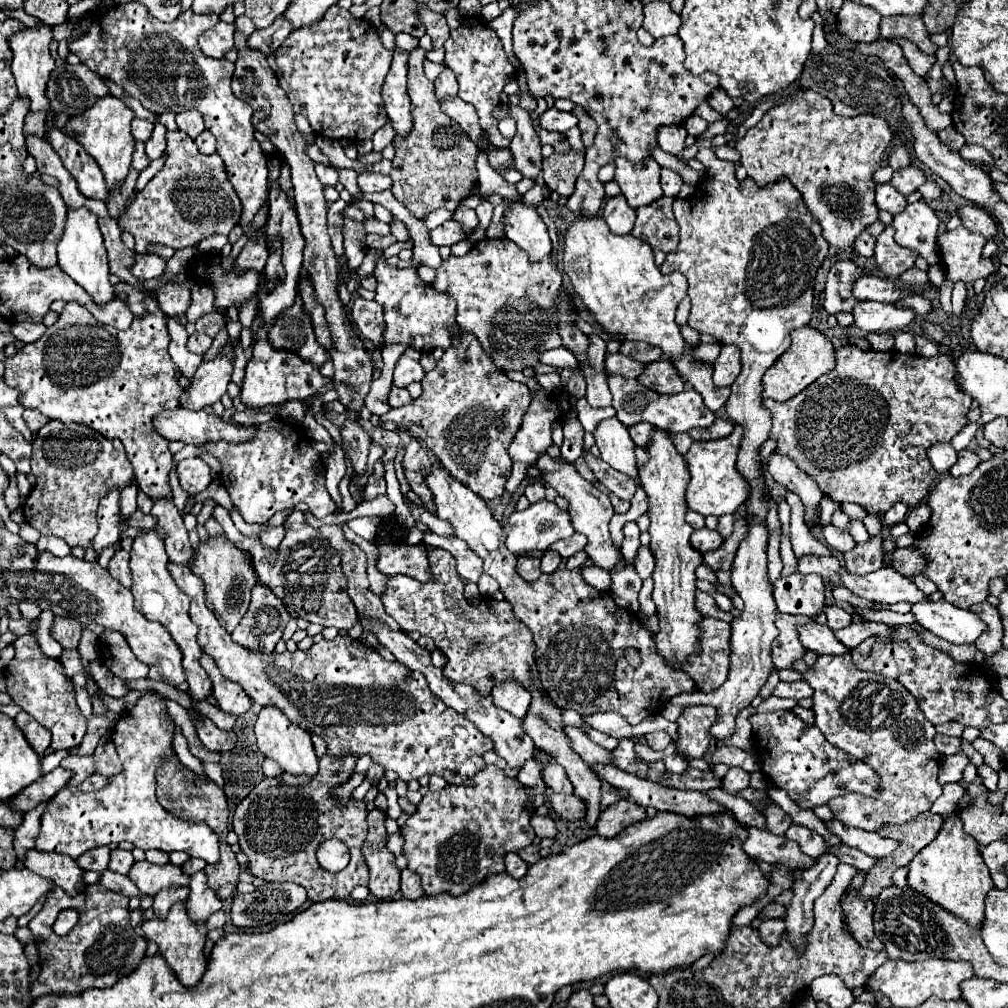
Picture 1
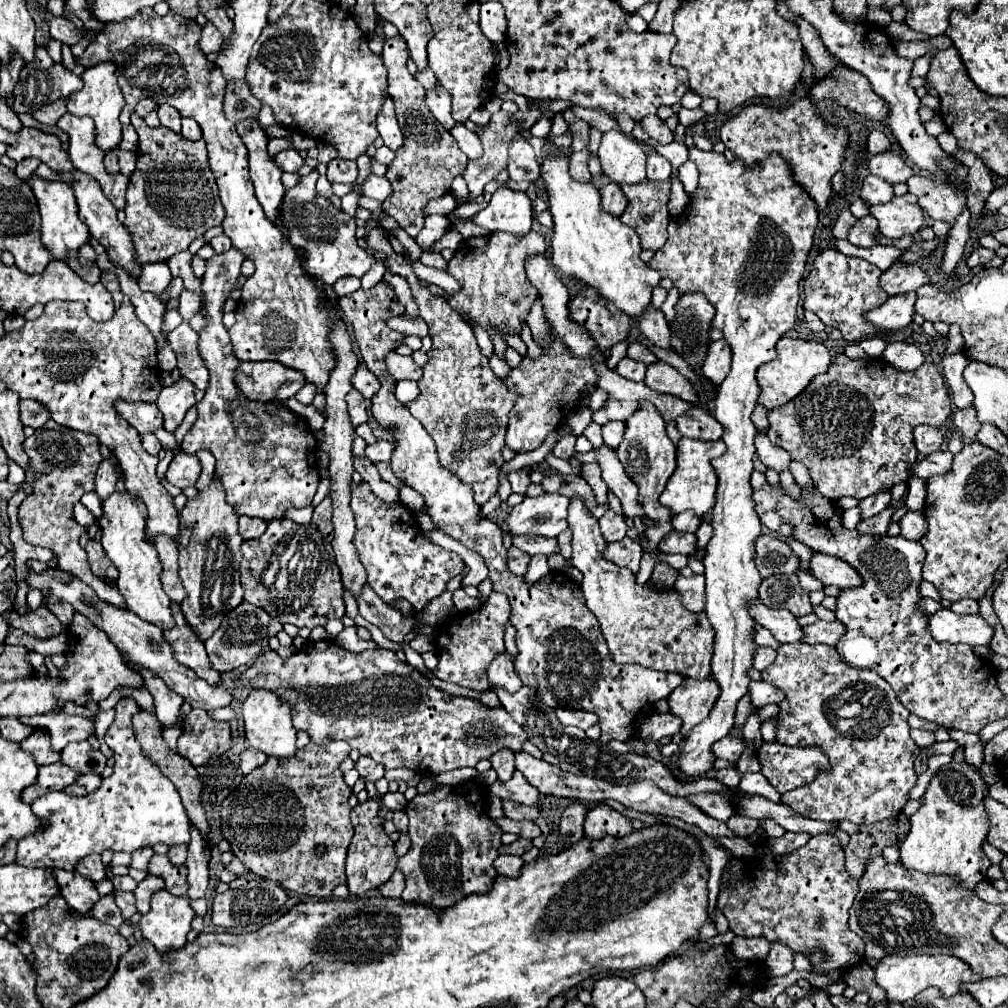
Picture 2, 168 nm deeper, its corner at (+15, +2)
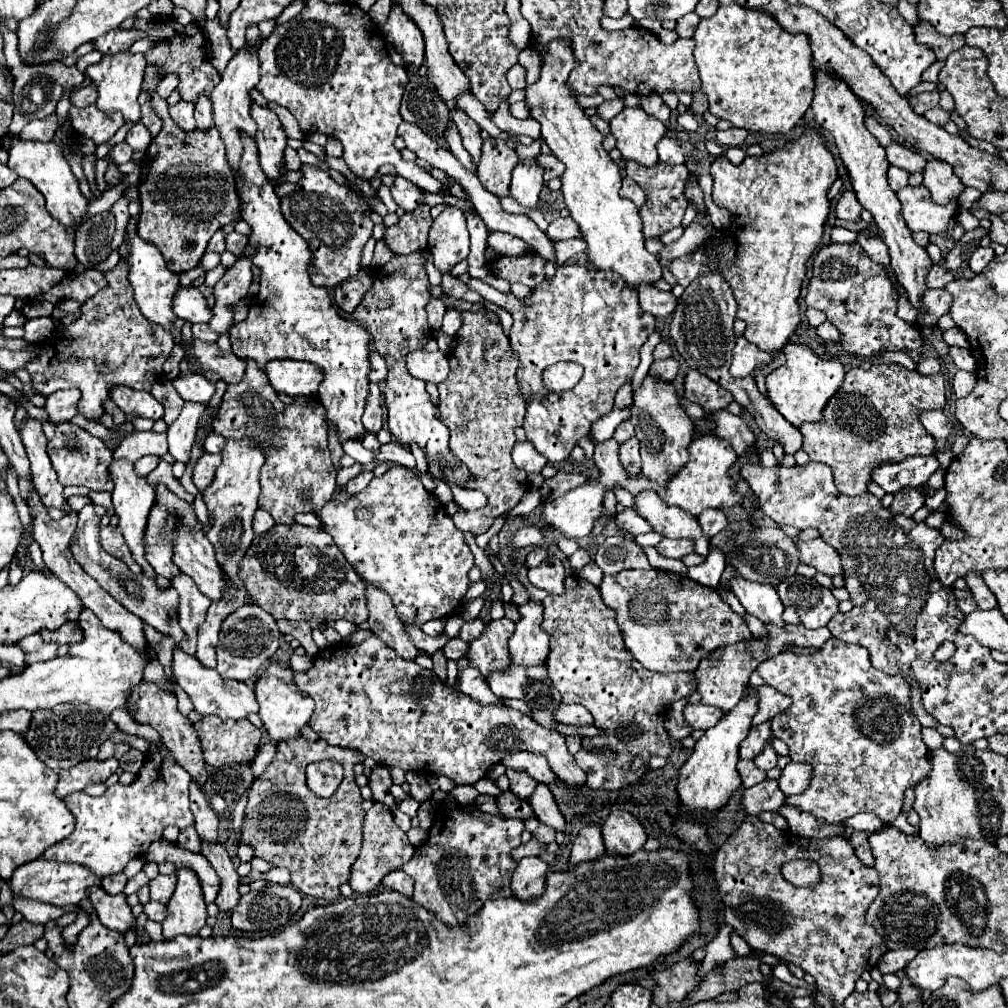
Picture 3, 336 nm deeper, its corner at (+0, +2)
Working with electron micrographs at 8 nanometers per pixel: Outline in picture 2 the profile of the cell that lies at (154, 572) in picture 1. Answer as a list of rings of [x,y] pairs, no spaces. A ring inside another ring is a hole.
[[[114,491],[104,499],[102,503],[102,517],[100,517],[100,529],[102,529],[102,547],[110,561],[120,571],[120,577],[116,579],[120,595],[126,599],[128,609],[134,611],[138,617],[146,619],[148,623],[158,625],[160,629],[172,627],[172,613],[170,613],[170,599],[162,589],[160,573],[162,565],[156,553],[156,547],[146,543],[144,539],[144,503],[140,499],[132,499],[128,491]]]

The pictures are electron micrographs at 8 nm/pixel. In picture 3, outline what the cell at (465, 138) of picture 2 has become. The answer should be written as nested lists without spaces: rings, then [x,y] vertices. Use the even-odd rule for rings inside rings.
[[[485,139],[479,159],[477,177],[495,195],[507,195],[511,171],[517,165],[517,153],[501,139]]]

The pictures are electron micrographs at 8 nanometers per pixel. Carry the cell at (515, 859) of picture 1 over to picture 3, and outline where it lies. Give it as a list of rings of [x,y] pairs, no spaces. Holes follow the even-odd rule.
[[[539,857],[521,859],[511,877],[513,893],[523,901],[539,897],[545,889],[545,873],[547,873],[547,863],[541,861]]]

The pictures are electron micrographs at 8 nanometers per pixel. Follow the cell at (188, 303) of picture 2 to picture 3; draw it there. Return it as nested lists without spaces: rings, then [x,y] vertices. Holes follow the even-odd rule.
[[[217,265],[215,269],[211,269],[211,271],[207,271],[207,275],[205,275],[205,287],[207,289],[213,289],[215,287],[215,283],[223,277],[223,271],[225,271],[225,267],[223,265]]]

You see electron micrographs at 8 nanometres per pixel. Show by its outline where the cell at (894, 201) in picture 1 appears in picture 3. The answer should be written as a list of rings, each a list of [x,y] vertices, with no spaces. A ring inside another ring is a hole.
[[[889,167],[887,171],[887,181],[889,181],[889,187],[897,193],[901,191],[903,187],[907,187],[907,179],[909,179],[909,173],[899,169],[899,167]]]

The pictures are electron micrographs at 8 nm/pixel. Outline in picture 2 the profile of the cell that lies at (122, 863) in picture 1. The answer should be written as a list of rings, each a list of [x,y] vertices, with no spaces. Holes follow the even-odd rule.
[[[126,875],[126,877],[112,877],[112,883],[116,887],[116,891],[134,891],[136,889],[136,881]]]

